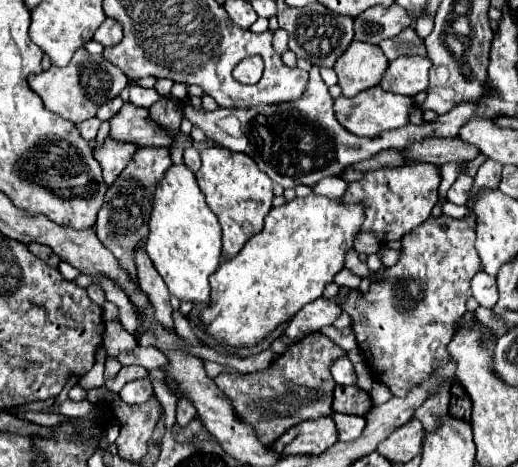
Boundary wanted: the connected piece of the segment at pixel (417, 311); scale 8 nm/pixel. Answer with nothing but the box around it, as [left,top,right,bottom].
[342,213,482,397]

